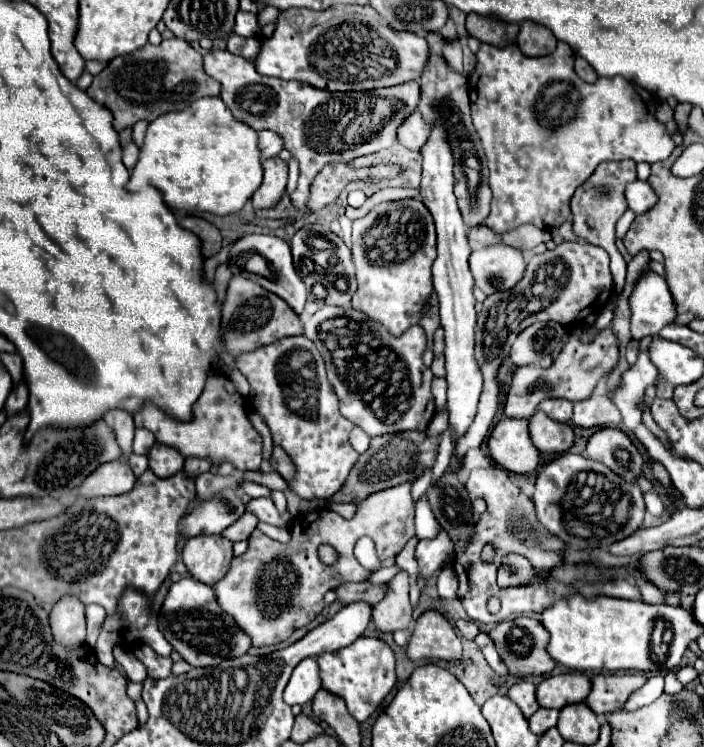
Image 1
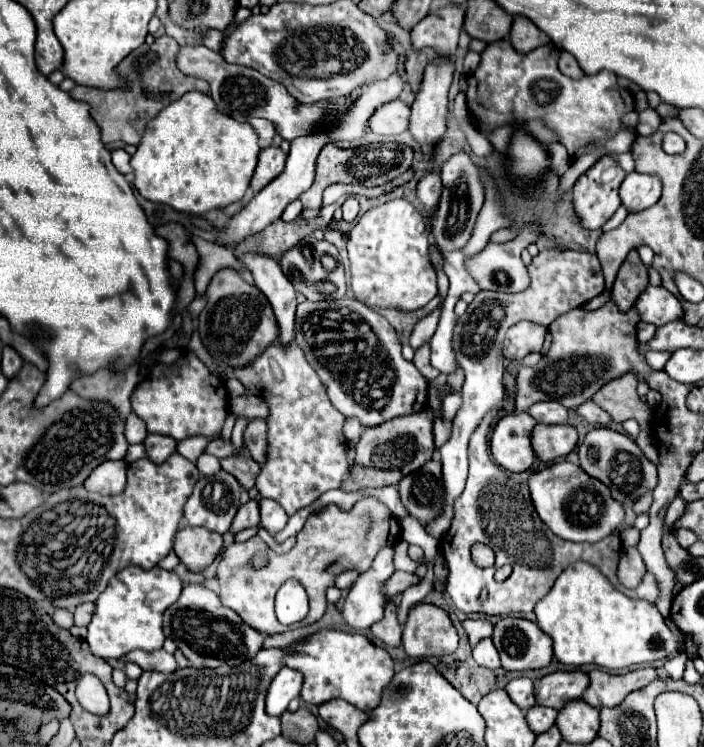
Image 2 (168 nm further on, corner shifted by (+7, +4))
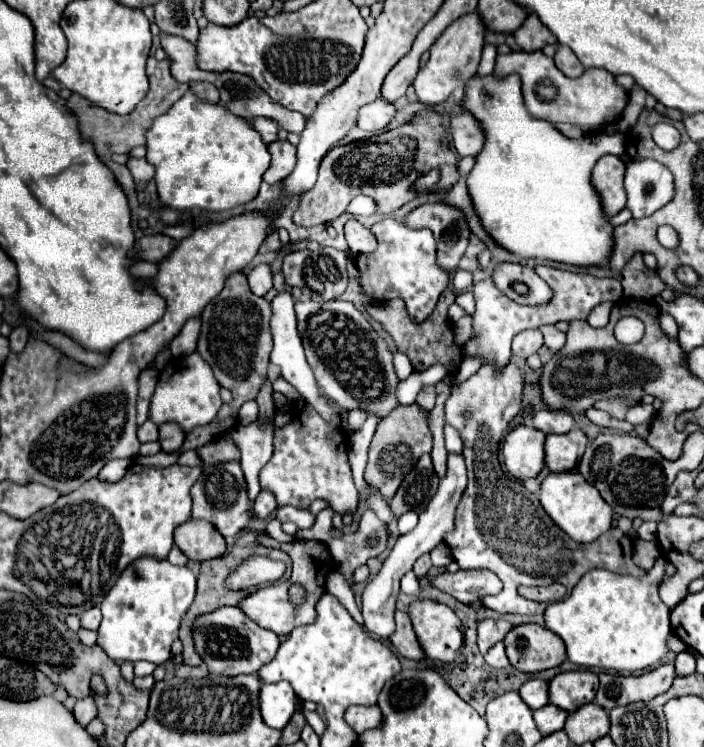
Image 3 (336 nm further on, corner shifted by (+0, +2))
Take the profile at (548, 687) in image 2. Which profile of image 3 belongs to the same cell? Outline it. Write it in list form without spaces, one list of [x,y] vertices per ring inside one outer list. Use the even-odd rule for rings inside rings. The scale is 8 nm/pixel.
[[[562,672],[556,674],[550,684],[550,704],[574,712],[586,702],[592,702],[598,690],[598,676],[594,672]]]

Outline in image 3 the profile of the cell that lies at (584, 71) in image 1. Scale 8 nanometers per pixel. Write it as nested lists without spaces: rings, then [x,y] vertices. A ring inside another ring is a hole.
[[[560,46],[558,52],[556,52],[556,56],[554,56],[554,62],[570,78],[578,78],[584,72],[584,66],[580,64],[580,60],[576,58],[576,54],[570,48]]]

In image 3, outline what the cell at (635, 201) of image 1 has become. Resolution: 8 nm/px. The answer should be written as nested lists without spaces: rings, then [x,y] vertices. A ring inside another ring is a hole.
[[[656,160],[630,162],[626,168],[624,188],[628,194],[628,208],[634,218],[654,214],[674,196],[672,174]]]

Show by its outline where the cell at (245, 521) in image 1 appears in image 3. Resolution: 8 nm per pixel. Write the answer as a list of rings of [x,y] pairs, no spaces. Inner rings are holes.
[[[262,490],[262,492],[258,494],[258,498],[254,500],[254,508],[252,508],[252,510],[254,510],[254,514],[256,514],[258,520],[266,520],[276,508],[278,508],[278,504],[276,504],[274,496],[272,496],[270,492]]]

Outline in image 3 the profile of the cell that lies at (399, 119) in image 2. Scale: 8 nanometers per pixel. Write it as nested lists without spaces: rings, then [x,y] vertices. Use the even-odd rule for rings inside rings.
[[[380,96],[372,104],[366,104],[364,108],[360,108],[358,126],[366,132],[378,134],[388,126],[388,122],[392,120],[394,114],[396,114],[396,106]]]

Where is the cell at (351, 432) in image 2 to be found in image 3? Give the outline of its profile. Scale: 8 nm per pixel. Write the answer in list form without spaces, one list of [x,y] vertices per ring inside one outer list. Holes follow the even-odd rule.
[[[352,410],[352,412],[348,412],[348,428],[352,430],[352,432],[356,432],[356,430],[360,430],[362,428],[362,424],[366,422],[366,412],[364,410]]]

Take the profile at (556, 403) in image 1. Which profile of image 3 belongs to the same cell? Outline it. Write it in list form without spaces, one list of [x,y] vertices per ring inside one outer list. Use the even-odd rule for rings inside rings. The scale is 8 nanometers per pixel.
[[[540,410],[534,414],[534,426],[546,434],[566,434],[574,426],[574,418],[564,410]]]

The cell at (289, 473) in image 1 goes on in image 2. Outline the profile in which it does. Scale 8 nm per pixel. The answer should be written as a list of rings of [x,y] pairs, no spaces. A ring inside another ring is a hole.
[[[263,418],[251,420],[245,428],[243,442],[245,442],[251,458],[261,464],[265,460],[265,452],[267,452],[267,422]]]

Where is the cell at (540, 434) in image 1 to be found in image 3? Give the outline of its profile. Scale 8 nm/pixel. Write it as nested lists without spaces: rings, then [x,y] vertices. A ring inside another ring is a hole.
[[[574,428],[566,434],[548,434],[544,452],[546,466],[550,472],[568,472],[578,466],[580,456],[584,454],[588,438],[582,430]]]

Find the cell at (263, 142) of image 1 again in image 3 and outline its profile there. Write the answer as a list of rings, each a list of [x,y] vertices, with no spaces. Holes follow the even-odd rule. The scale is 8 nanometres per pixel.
[[[256,118],[256,120],[252,122],[252,126],[256,128],[256,132],[260,132],[260,136],[262,136],[262,140],[264,140],[266,144],[270,144],[270,142],[274,142],[274,140],[278,138],[278,124],[276,124],[274,120]]]

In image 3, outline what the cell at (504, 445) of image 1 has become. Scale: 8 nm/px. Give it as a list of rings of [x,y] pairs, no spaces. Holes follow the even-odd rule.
[[[518,424],[508,432],[502,456],[508,472],[514,478],[526,480],[538,476],[544,466],[544,440],[544,432],[526,424]]]

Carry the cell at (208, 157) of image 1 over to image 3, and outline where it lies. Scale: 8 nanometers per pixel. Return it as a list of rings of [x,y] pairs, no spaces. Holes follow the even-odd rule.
[[[192,92],[184,94],[164,116],[158,116],[146,132],[146,138],[146,160],[156,168],[154,182],[158,198],[164,206],[172,206],[176,210],[198,208],[222,212],[248,204],[256,198],[262,174],[270,166],[270,152],[266,150],[268,146],[248,120],[232,116],[224,106],[210,104]]]

